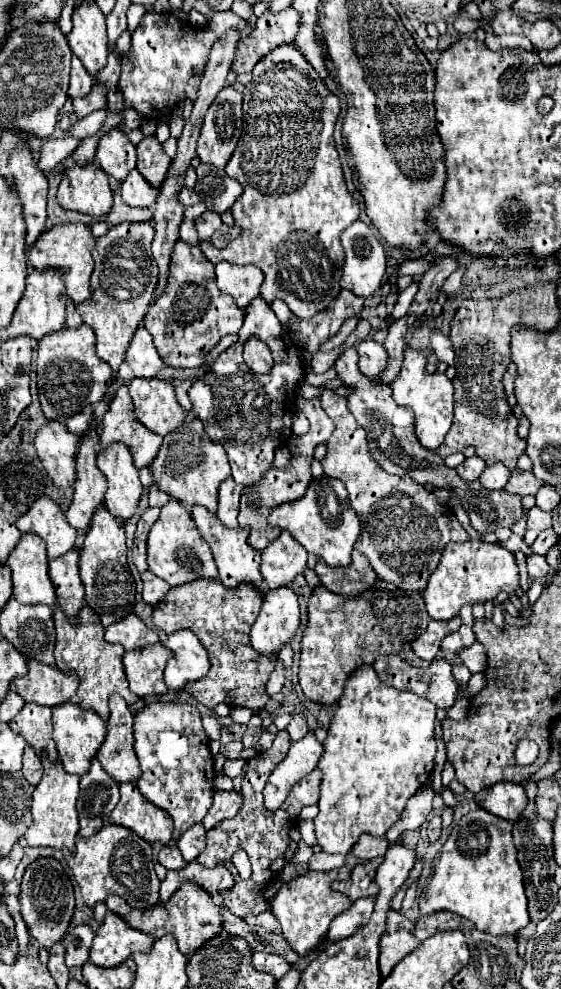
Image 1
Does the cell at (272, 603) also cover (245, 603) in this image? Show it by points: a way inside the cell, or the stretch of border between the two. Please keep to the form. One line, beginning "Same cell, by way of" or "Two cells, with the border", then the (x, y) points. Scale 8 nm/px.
Two cells, with the border (262, 597), (262, 606), (258, 618), (254, 621), (250, 631), (250, 643), (255, 652), (277, 658)

